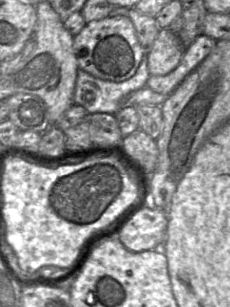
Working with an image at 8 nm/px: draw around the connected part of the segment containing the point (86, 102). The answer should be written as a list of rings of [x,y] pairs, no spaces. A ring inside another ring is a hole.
[[[144,55],[136,73],[123,82],[111,82],[92,76],[79,69],[74,92],[74,104],[82,106],[89,114],[115,115],[121,110],[121,100],[136,90],[146,87],[150,77],[148,55]]]

